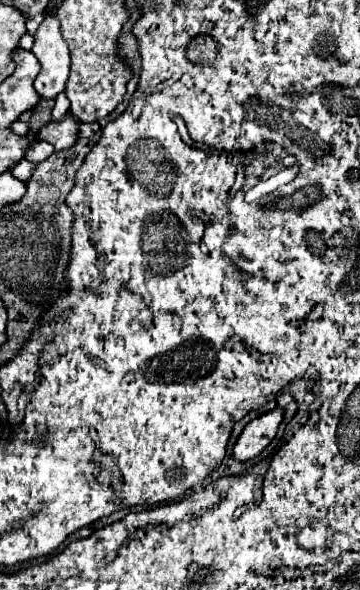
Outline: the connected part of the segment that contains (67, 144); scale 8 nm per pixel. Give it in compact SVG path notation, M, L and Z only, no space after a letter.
M67 116L67 118L65 118L63 122L59 122L59 124L47 122L45 128L41 128L41 130L37 132L37 136L39 136L41 140L51 142L57 150L67 150L67 148L71 148L71 146L75 144L75 140L79 138L79 124L77 124L75 118L71 120L71 116Z

